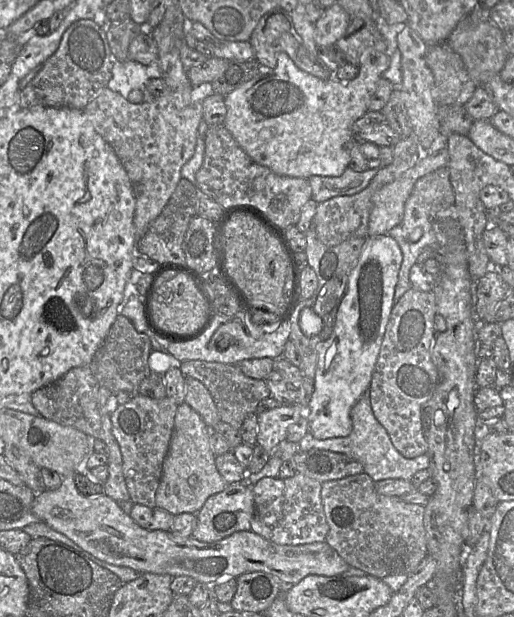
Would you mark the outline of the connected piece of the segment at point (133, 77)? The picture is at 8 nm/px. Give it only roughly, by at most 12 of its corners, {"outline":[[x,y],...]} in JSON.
{"outline":[[114,59],[107,88],[127,98],[146,90],[147,66]]}

